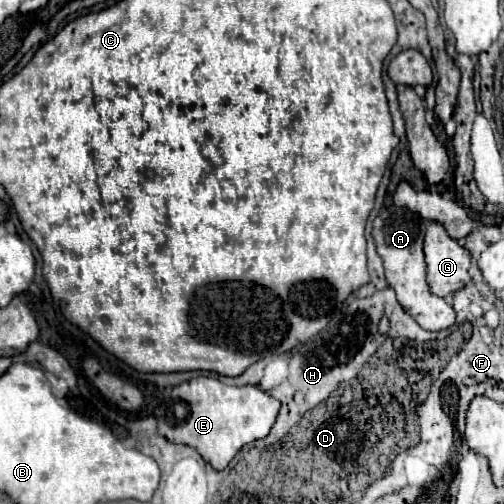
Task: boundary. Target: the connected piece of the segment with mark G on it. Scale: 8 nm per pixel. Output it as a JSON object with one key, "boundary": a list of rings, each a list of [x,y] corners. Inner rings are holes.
{"boundary":[[[429,224],[423,250],[427,262],[427,282],[435,296],[449,296],[471,282],[469,250],[453,240],[443,224]]]}

